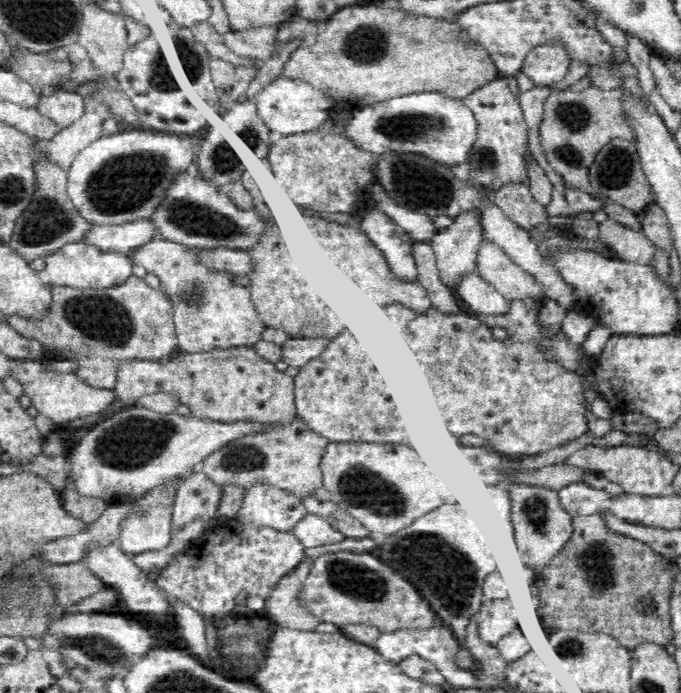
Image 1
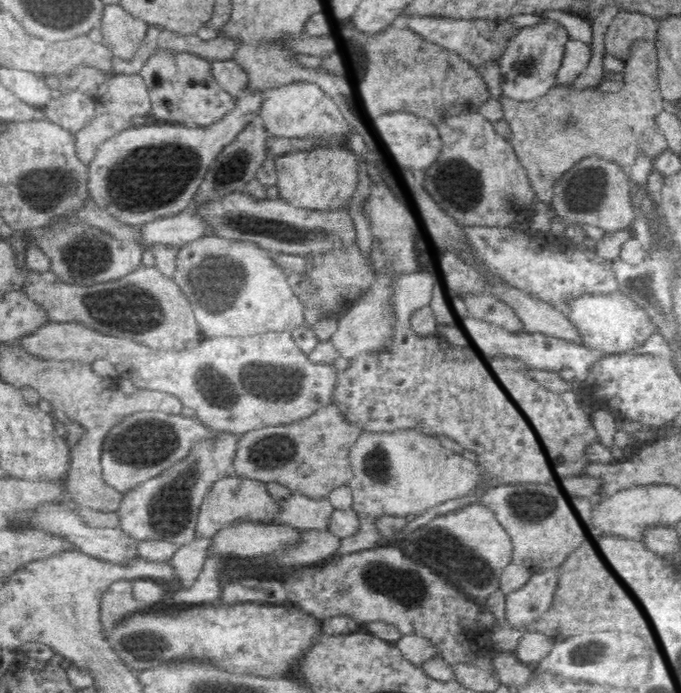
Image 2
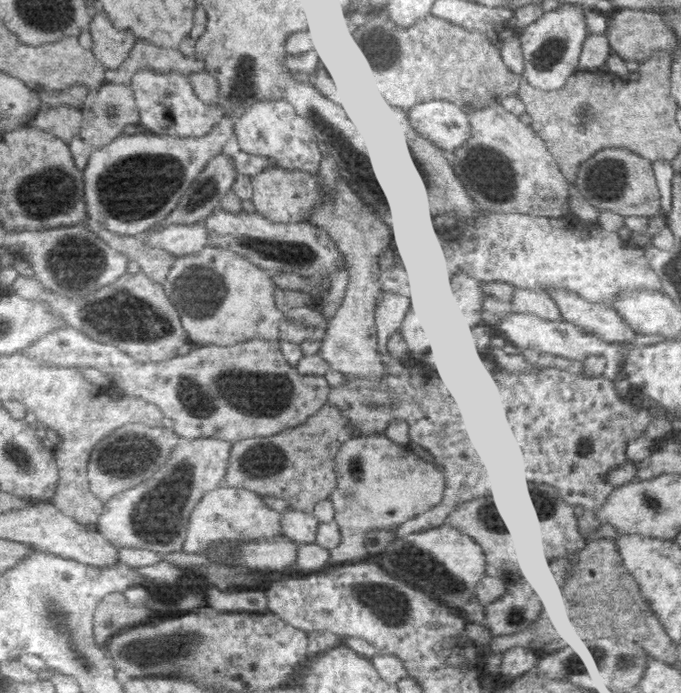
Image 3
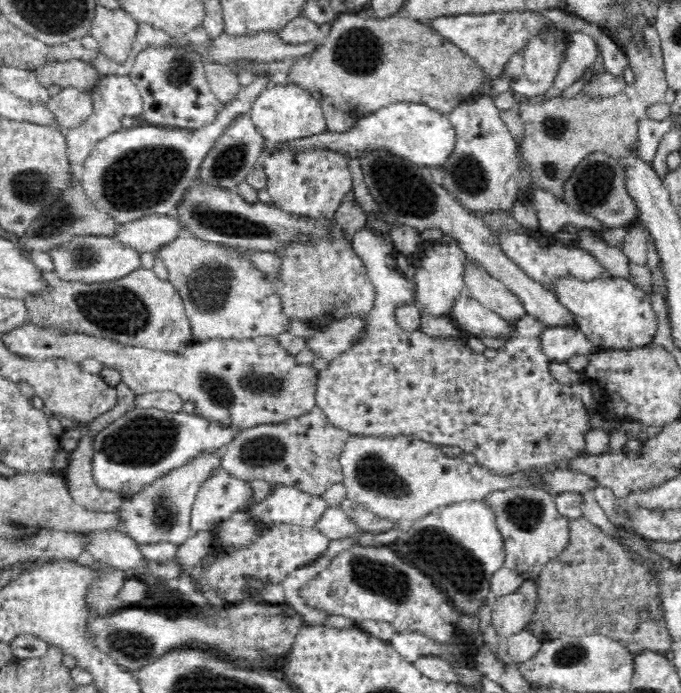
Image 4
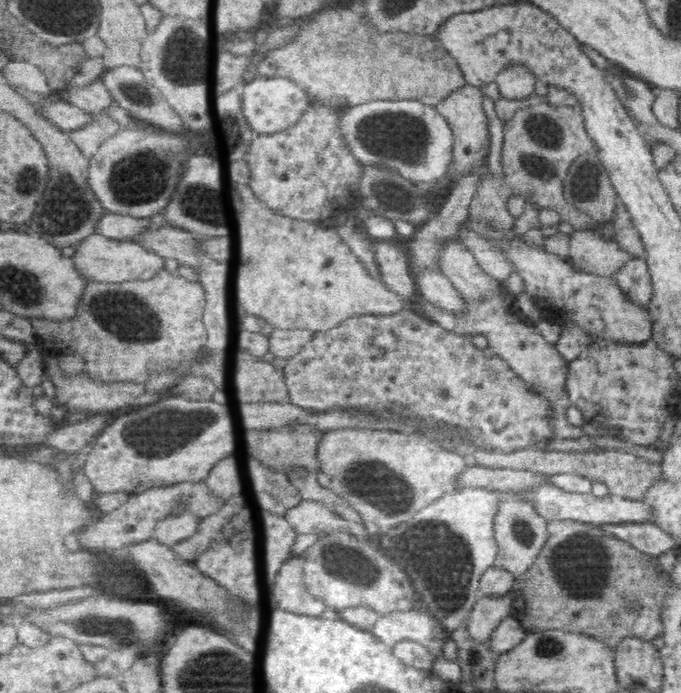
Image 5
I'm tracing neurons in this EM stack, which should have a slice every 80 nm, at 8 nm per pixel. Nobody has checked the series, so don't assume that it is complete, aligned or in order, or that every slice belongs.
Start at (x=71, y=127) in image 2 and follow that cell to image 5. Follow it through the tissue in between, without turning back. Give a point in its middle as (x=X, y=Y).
(x=95, y=98)

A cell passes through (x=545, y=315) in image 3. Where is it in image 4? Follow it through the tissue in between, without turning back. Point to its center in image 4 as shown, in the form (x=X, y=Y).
(x=490, y=294)

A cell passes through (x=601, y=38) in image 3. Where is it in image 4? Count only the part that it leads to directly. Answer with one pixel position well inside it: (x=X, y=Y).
(x=582, y=51)

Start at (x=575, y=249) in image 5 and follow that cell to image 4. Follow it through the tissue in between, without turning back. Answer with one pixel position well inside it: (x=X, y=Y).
(x=620, y=267)

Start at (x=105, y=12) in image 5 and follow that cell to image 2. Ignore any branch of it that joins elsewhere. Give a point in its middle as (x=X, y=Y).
(x=123, y=35)

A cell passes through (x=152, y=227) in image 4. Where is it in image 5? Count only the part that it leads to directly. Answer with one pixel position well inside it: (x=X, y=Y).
(x=115, y=226)

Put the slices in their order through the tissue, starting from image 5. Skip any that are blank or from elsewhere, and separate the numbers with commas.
5, 1, 4, 2, 3

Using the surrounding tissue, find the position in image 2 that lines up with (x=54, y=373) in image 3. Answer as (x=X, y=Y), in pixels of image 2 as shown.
(x=70, y=366)

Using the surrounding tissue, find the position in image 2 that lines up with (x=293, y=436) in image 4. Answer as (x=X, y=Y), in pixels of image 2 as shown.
(x=299, y=433)

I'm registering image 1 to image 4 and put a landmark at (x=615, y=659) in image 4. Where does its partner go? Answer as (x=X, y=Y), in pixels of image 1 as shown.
(x=618, y=657)

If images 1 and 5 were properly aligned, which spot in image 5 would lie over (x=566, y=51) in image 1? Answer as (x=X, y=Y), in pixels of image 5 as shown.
(x=537, y=64)

